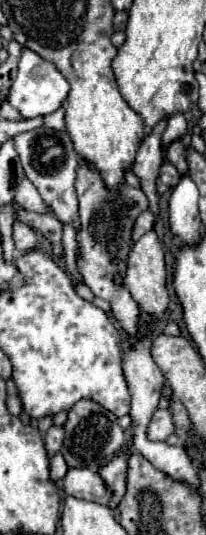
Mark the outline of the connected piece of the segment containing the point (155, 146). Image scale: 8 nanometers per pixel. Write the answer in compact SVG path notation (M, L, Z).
M162 120L152 134L140 144L138 154L134 158L132 164L132 172L138 176L140 180L140 188L144 190L146 198L150 200L150 212L158 218L158 204L160 204L160 196L158 196L158 188L156 188L156 180L158 180L158 170L162 164L162 156L160 156L160 138L162 132L166 128L166 120Z

